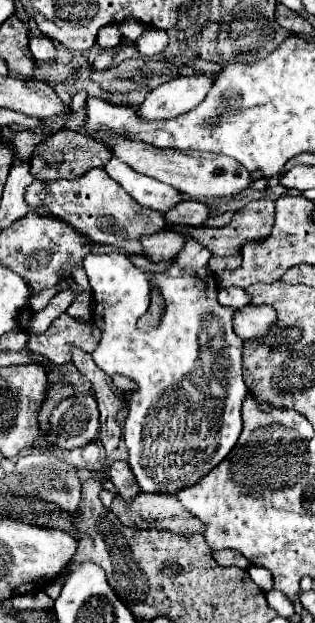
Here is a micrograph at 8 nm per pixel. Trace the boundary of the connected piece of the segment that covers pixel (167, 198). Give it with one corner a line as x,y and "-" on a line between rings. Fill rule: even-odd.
111,157
105,165
105,171
111,179
115,179
135,201
141,205
165,213
165,209
173,209
177,201
183,201
181,193
177,189
167,187
161,181
153,181
151,177
145,177
143,173
137,173
129,165
123,165
117,157

